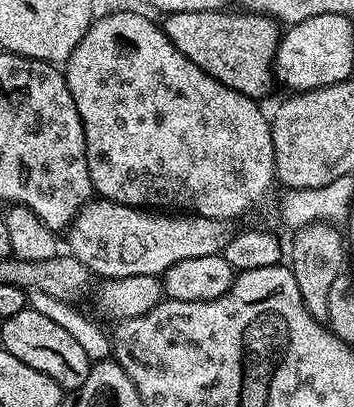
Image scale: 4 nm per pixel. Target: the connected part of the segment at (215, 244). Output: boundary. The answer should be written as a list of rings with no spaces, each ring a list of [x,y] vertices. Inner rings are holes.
[[[94,198],[80,208],[70,223],[66,246],[69,255],[80,260],[95,277],[104,280],[139,274],[157,277],[174,266],[174,262],[221,255],[237,231],[237,223],[230,219],[159,212]]]

